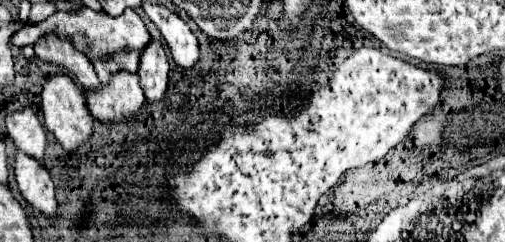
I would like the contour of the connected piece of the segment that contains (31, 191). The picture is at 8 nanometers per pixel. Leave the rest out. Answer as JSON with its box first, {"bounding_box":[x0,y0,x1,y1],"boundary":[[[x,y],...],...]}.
{"bounding_box":[16,153,58,217],"boundary":[[[16,153],[16,181],[24,199],[42,215],[54,217],[58,213],[58,201],[54,197],[54,183],[44,165],[38,165],[32,157]]]}

